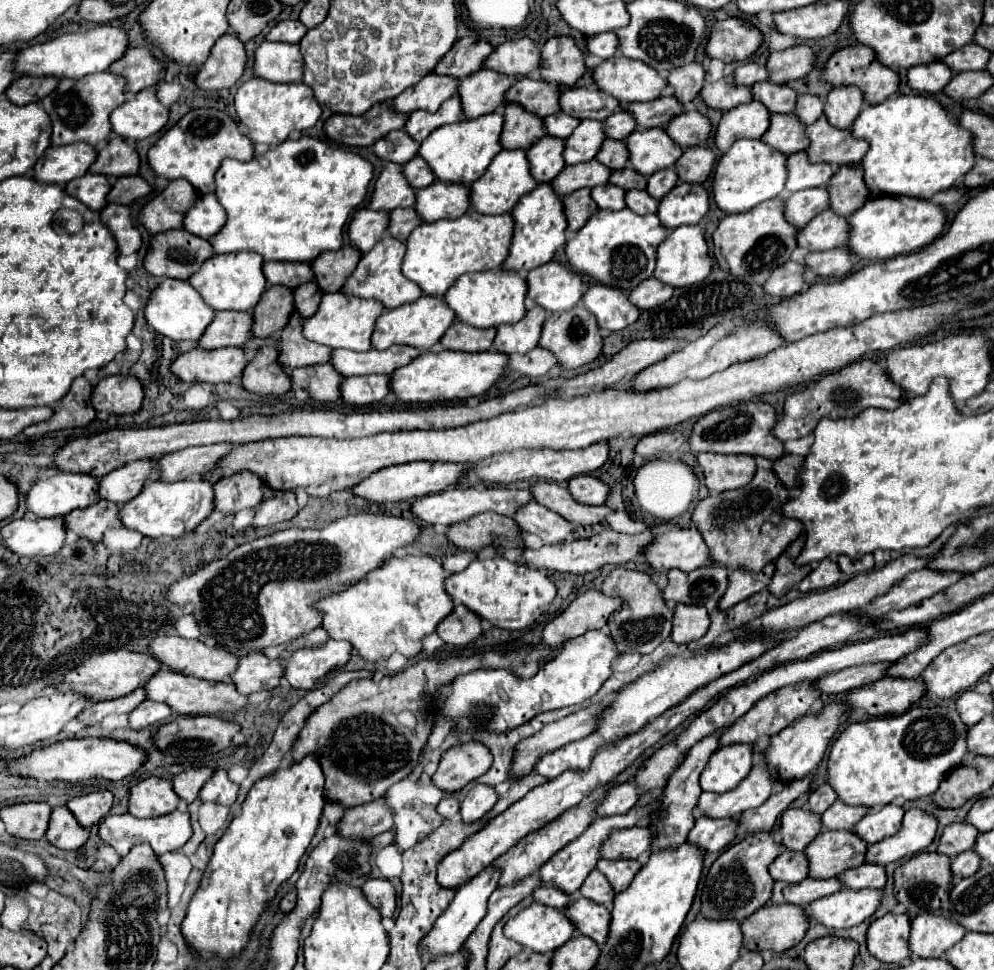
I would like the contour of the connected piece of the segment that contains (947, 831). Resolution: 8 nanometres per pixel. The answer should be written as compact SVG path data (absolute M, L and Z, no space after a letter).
M966 822L950 824L950 826L944 828L936 852L954 858L960 852L970 850L974 846L974 842L976 842L976 836L978 836L978 830L974 826L970 826L970 824L966 824Z

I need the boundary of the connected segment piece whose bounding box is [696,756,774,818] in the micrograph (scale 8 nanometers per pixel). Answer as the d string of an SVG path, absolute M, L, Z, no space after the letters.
M760 756L756 760L756 764L752 766L750 774L746 776L746 780L742 780L742 784L738 784L738 788L722 794L722 796L704 792L700 796L696 808L702 816L736 818L744 810L758 808L762 802L766 802L768 796L772 794L772 790L774 790L774 782L770 780L764 758Z

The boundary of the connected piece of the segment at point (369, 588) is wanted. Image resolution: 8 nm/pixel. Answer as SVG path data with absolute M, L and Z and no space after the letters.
M404 556L404 558L388 558L382 568L376 568L366 576L366 580L354 584L352 588L346 588L340 594L334 594L326 600L320 600L316 604L318 610L324 612L322 626L328 630L330 638L334 640L348 640L354 644L358 650L358 656L364 660L376 662L376 660L386 660L390 654L400 652L406 658L414 658L422 650L422 638L432 634L440 620L448 616L454 610L452 598L444 588L444 580L452 572L446 570L436 558L432 556Z

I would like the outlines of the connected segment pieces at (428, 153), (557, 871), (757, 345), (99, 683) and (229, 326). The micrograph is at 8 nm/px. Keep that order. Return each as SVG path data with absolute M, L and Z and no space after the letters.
M492 112L476 120L464 120L464 122L440 126L420 144L418 156L424 158L424 162L430 166L430 170L438 180L470 186L486 172L492 158L502 150L500 146L502 122L504 122L502 114Z
M656 802L644 806L644 808L632 808L628 814L622 814L622 816L608 816L608 818L594 818L592 824L586 828L586 832L576 838L574 842L570 842L568 846L564 846L560 852L556 852L542 868L540 868L540 880L542 884L546 886L554 886L558 890L562 890L564 894L572 896L578 892L578 888L582 886L582 882L586 880L586 876L590 874L590 870L596 866L596 862L600 860L600 854L598 854L598 848L600 844L608 838L608 834L612 830L618 830L618 828L630 828L630 826L636 826L636 824L644 824L644 822L650 822L650 814L654 812L654 806Z
M736 318L732 322L714 326L706 336L684 344L684 348L680 348L678 352L672 352L668 358L638 372L632 378L630 390L632 392L650 392L650 390L674 386L686 378L692 378L692 380L706 378L714 372L722 372L722 368L728 368L730 364L738 364L738 360L750 360L754 356L764 356L766 352L772 352L774 348L778 348L782 344L784 344L784 340L772 328L768 328L764 322L740 324Z
M114 650L114 652L104 652L98 656L92 656L84 660L78 668L72 668L70 672L64 674L64 682L70 682L76 692L82 692L90 696L90 702L100 702L100 700L112 700L112 698L122 698L128 696L130 692L142 688L154 672L158 672L162 666L160 660L156 660L152 654L136 654L130 650Z
M216 312L214 320L210 322L210 328L206 328L206 332L202 334L202 340L198 340L198 346L204 350L212 350L212 348L224 348L224 346L242 346L248 338L246 334L250 334L252 328L252 314L250 312Z

